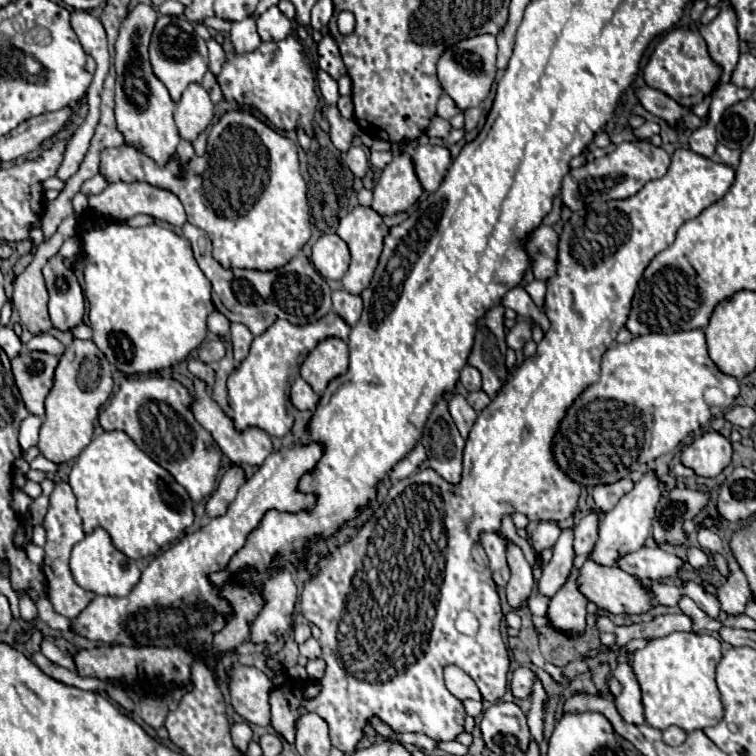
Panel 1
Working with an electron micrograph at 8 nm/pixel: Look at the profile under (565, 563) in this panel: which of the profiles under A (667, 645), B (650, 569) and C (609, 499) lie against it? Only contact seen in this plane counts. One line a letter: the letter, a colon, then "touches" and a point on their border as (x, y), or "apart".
A: apart
B: apart
C: apart

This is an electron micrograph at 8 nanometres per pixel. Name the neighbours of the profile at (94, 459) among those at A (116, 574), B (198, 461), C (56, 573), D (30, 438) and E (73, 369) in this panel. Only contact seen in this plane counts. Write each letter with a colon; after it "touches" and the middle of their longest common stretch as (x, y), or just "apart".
A: touches (112, 542)
B: touches (154, 461)
C: touches (76, 506)
D: apart
E: touches (84, 448)

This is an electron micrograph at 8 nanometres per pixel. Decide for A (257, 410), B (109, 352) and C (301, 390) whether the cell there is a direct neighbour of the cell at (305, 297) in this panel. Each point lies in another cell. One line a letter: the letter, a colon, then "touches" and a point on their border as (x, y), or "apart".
A: touches (293, 324)
B: touches (199, 268)
C: apart

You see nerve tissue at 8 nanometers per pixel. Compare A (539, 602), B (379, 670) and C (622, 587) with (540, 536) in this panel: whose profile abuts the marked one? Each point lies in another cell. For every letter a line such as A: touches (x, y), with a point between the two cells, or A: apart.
A: apart
B: touches (549, 521)
C: apart

